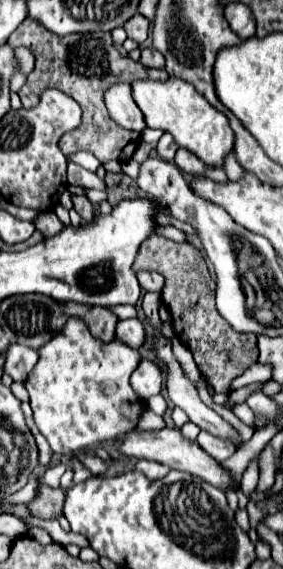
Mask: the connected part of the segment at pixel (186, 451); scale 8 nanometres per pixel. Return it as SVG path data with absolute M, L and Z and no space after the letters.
M133 429L133 433L125 433L125 437L121 437L121 447L119 451L125 455L125 457L137 457L137 459L149 459L149 461L157 461L157 463L163 463L167 465L169 469L177 469L177 471L185 471L185 473L191 473L219 489L233 489L233 477L213 459L209 457L199 445L187 441L179 429L159 429L159 431L139 431L139 429Z

